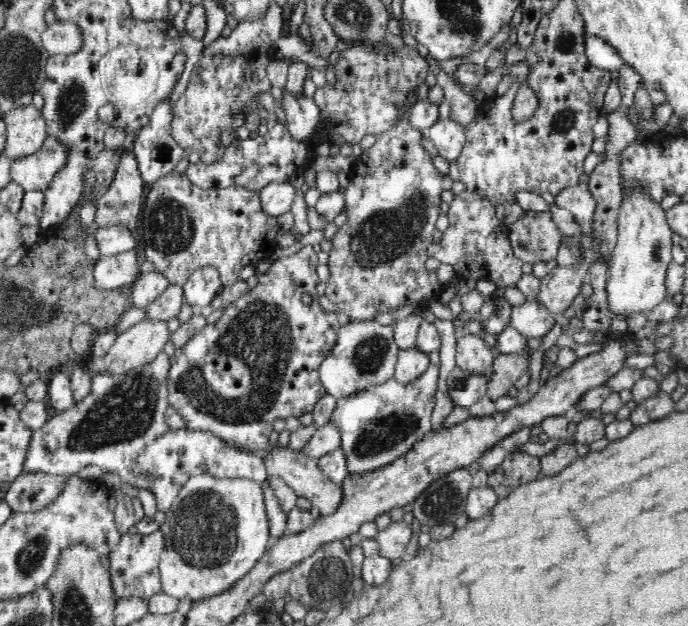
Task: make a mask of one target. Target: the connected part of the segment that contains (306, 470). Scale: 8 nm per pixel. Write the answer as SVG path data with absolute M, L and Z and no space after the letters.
M288 447L279 448L278 451L270 450L271 454L268 457L262 457L267 463L268 476L282 476L282 479L296 492L297 497L308 499L314 508L318 508L321 516L330 516L338 512L345 500L344 483L335 483L322 475L316 459L310 459Z

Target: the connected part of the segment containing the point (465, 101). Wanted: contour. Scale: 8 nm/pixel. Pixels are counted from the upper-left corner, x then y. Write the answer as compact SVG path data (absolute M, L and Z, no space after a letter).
M444 70L437 71L436 82L444 89L444 98L450 104L449 119L461 125L470 124L475 119L476 100L468 96Z

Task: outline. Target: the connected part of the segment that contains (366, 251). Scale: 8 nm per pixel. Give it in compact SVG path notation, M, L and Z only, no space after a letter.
M409 109L396 126L378 135L375 144L352 160L348 168L350 181L344 191L347 218L330 240L332 248L327 263L330 276L326 280L325 296L339 312L352 319L376 318L380 312L389 312L392 308L397 310L414 302L430 304L443 291L436 271L428 271L424 262L427 259L426 249L433 245L433 234L437 230L441 194L452 188L453 180L436 169L433 156L422 146L425 132L412 128L408 116Z

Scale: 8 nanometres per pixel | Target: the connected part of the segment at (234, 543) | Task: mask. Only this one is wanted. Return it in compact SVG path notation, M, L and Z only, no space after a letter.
M200 475L198 477L192 477L181 488L181 492L175 504L170 508L170 511L166 513L166 517L163 523L159 524L160 530L165 536L165 549L162 551L159 562L159 570L161 573L160 581L162 581L162 590L173 597L176 597L180 601L191 603L198 601L199 599L205 599L211 596L216 596L230 590L236 582L239 582L240 578L247 576L254 566L256 566L258 560L262 558L262 555L267 551L271 539L269 536L269 522L267 519L267 512L265 508L265 497L262 483L255 480L248 480L242 478L224 478L219 479L212 477L211 475Z

